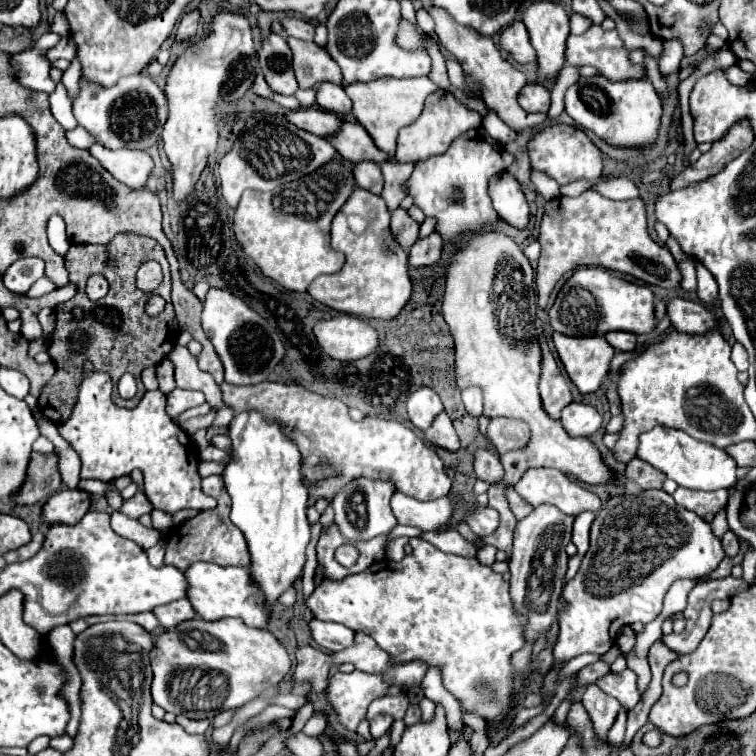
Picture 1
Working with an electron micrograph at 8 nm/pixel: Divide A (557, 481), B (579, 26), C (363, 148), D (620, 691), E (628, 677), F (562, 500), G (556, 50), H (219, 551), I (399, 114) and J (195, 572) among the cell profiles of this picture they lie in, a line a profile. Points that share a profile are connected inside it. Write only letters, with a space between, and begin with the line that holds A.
A F
B
C
D E
G
H
I
J

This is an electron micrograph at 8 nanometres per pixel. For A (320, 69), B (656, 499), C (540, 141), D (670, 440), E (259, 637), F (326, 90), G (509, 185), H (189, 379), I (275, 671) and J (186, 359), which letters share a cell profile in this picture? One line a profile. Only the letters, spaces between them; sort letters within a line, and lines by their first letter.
A
B
C
D
E I
F
G
H J

